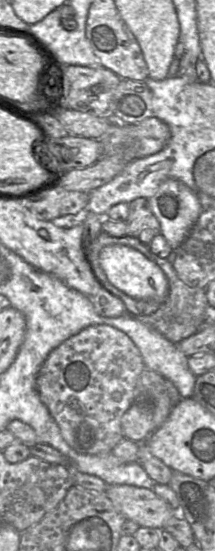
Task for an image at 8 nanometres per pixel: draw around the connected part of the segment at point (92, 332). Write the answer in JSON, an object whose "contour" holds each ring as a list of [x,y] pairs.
{"contour":[[[106,324],[91,325],[49,353],[38,372],[36,387],[41,401],[48,408],[70,447],[81,454],[106,454],[111,453],[124,438],[121,418],[135,402],[136,383],[144,369],[146,367],[139,349],[124,332]]]}

